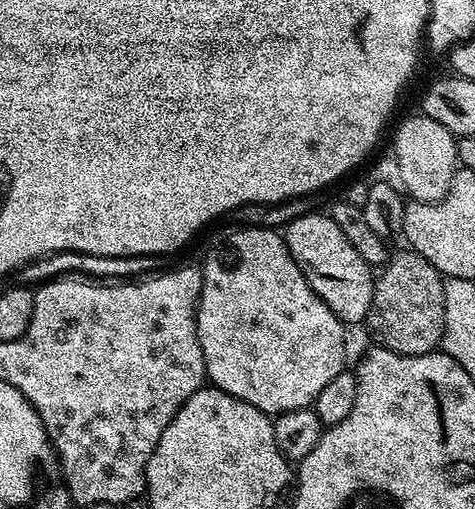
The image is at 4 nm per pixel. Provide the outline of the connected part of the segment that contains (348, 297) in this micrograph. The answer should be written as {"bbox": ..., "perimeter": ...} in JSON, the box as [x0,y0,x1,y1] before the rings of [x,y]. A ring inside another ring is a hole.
{"bbox":[284,212,375,323],"perimeter":[[[325,212],[302,213],[294,217],[284,228],[286,246],[296,259],[304,279],[316,291],[316,295],[323,301],[343,323],[350,321],[365,322],[366,313],[374,298],[375,274],[372,266],[348,243],[348,238],[341,233],[340,227]]]}

